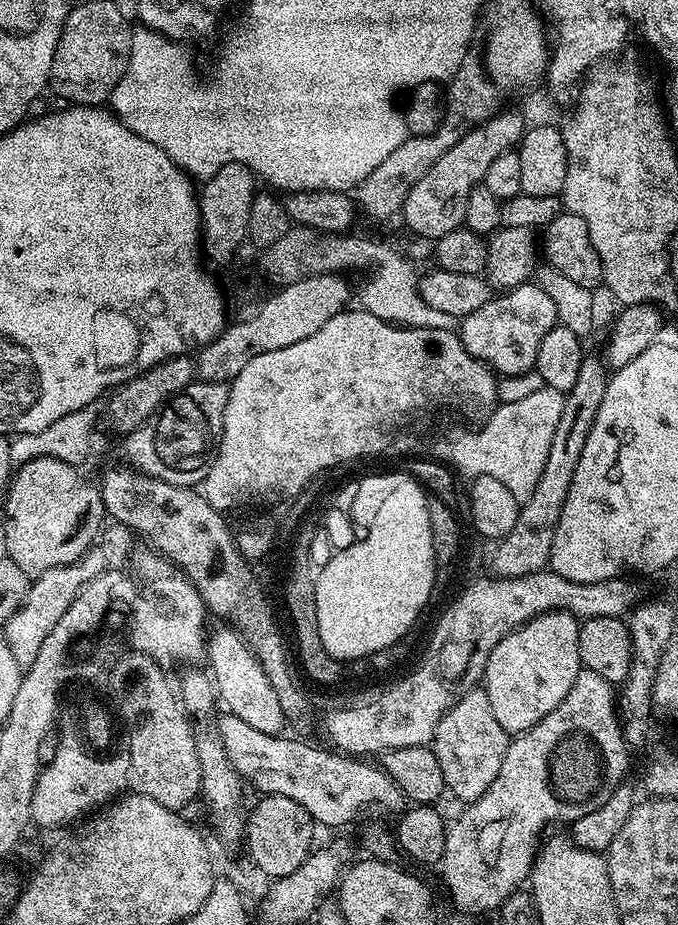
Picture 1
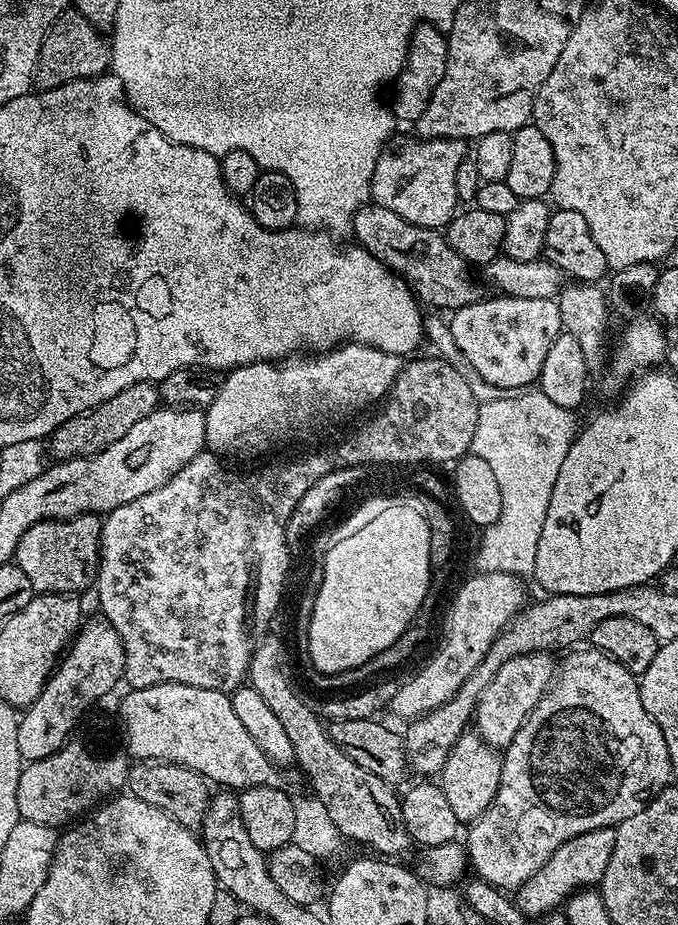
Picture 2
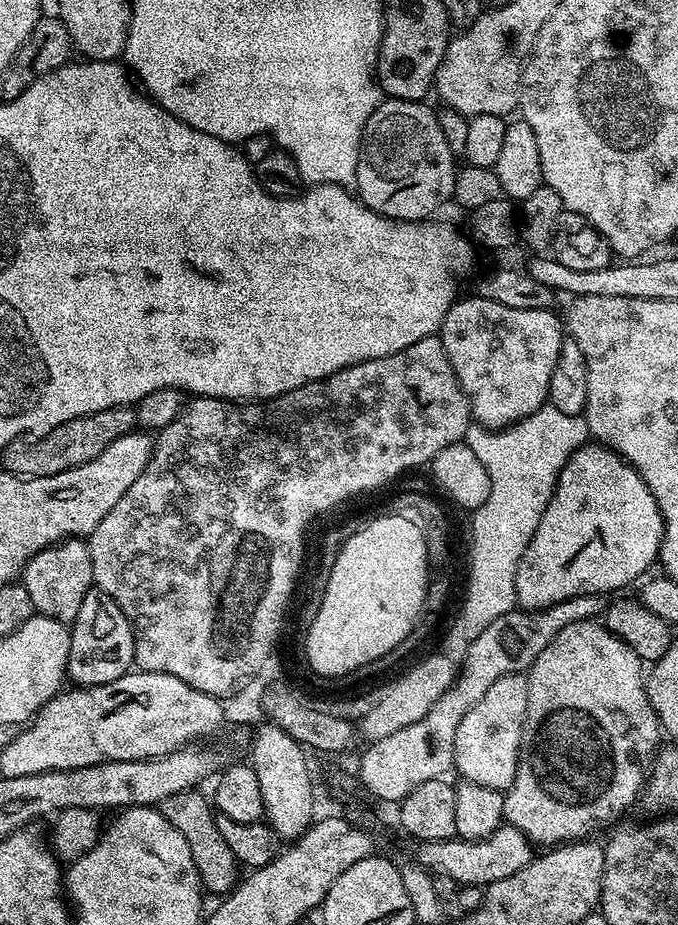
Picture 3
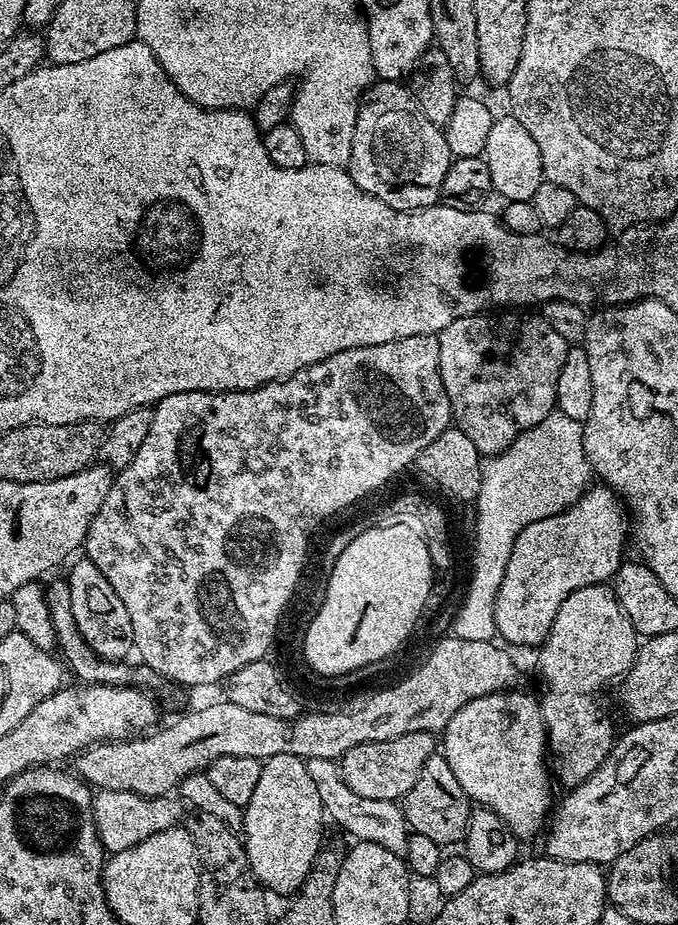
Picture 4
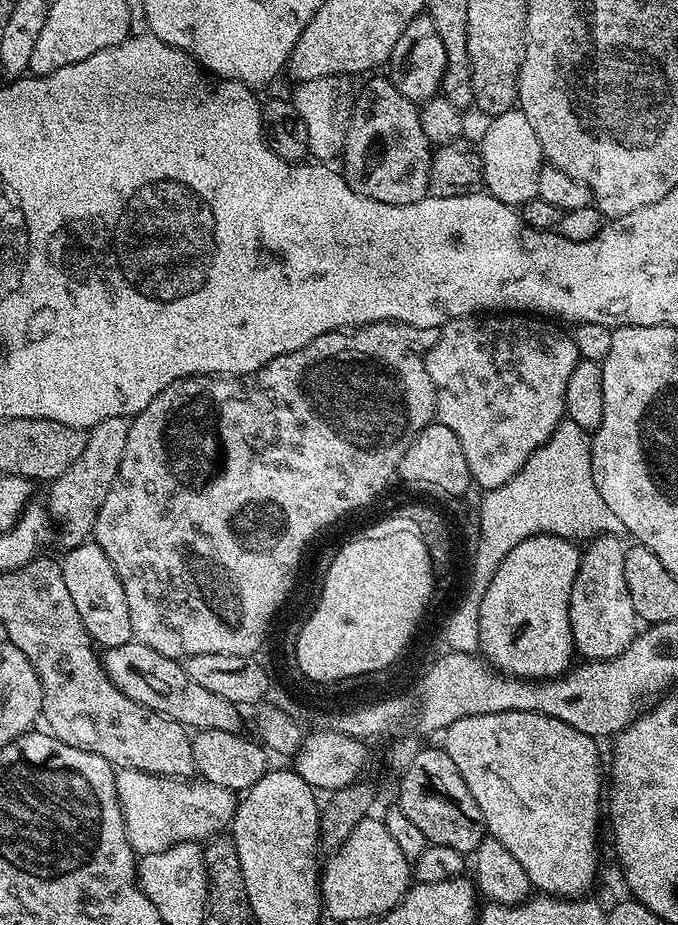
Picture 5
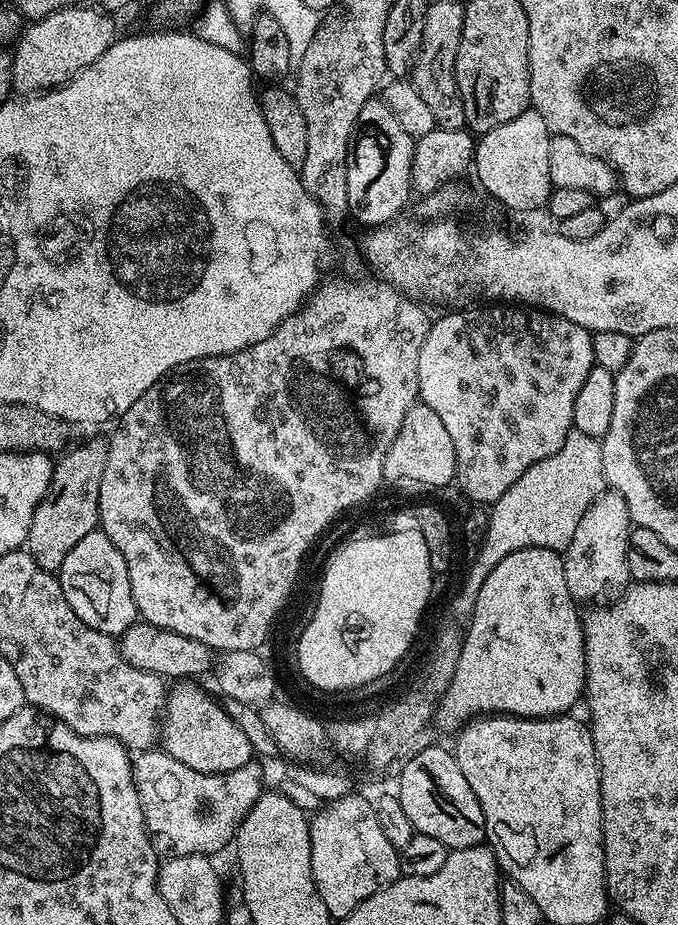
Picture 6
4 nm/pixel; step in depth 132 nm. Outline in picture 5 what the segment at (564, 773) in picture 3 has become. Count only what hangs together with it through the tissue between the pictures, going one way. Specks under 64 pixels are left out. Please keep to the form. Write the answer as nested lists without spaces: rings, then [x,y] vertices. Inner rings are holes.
[[[605,534],[593,536],[580,553],[578,574],[568,603],[568,621],[575,651],[579,655],[581,652],[585,661],[612,660],[630,647],[638,635],[638,617],[626,586],[625,547],[621,537]]]

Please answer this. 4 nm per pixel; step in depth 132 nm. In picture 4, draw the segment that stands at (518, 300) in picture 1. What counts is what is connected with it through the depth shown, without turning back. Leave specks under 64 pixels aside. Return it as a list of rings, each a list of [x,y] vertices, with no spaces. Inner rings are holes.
[[[504,310],[499,314],[463,316],[438,333],[438,366],[442,386],[450,398],[452,419],[455,427],[460,428],[470,442],[474,442],[484,458],[506,450],[518,434],[530,430],[530,426],[538,426],[538,422],[556,408],[558,373],[562,370],[562,362],[566,362],[570,346],[543,316],[523,316],[520,312],[523,311]]]

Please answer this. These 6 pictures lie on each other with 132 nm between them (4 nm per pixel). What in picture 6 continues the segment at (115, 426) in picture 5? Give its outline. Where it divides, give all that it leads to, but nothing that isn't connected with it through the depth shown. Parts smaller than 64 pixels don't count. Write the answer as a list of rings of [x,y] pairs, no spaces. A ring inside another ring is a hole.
[[[104,438],[88,440],[85,444],[74,448],[65,451],[55,461],[48,493],[42,498],[38,510],[34,510],[34,518],[30,522],[30,534],[26,541],[26,551],[34,558],[34,562],[38,562],[38,566],[42,566],[42,570],[53,574],[59,573],[62,562],[66,562],[66,554],[70,554],[70,550],[74,550],[74,546],[78,546],[78,542],[82,542],[82,538],[86,538],[86,534],[97,531],[100,522],[98,498],[102,490],[102,470],[106,466],[108,440]]]

